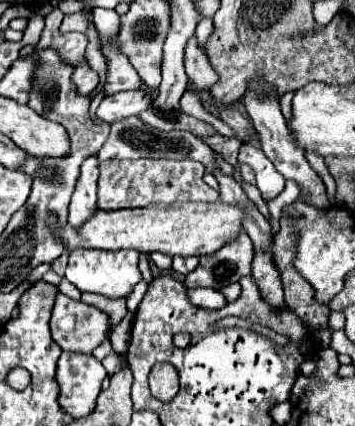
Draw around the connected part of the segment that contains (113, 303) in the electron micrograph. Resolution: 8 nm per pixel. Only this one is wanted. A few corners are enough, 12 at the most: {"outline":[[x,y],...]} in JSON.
{"outline":[[84,292],[82,302],[106,312],[112,328],[126,314],[124,298]]}

